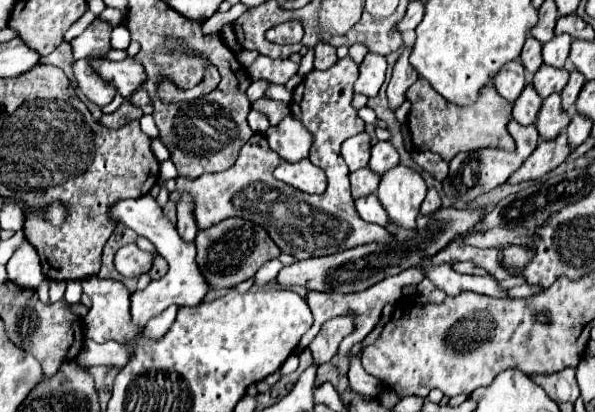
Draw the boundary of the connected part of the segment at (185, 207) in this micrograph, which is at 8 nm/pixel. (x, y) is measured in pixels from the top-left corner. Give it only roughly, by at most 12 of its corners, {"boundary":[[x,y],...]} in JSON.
{"boundary":[[183,194],[177,204],[177,232],[195,242],[193,202]]}

